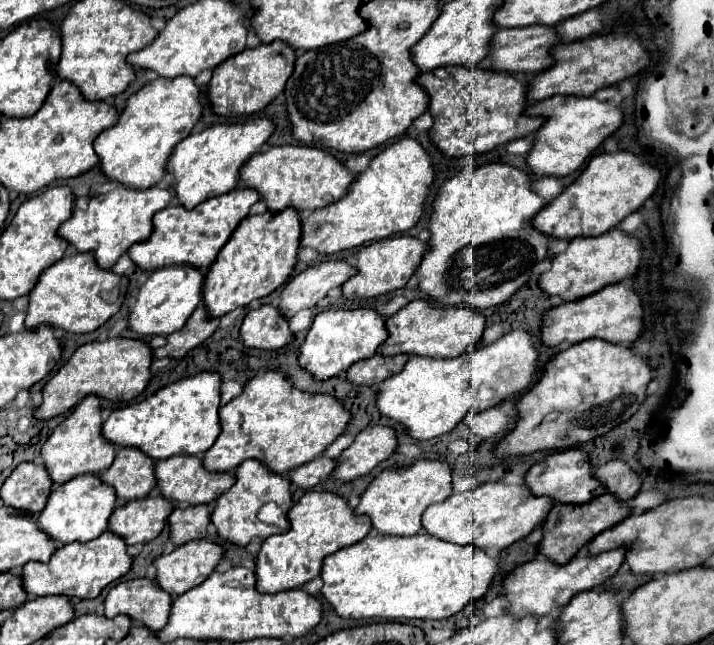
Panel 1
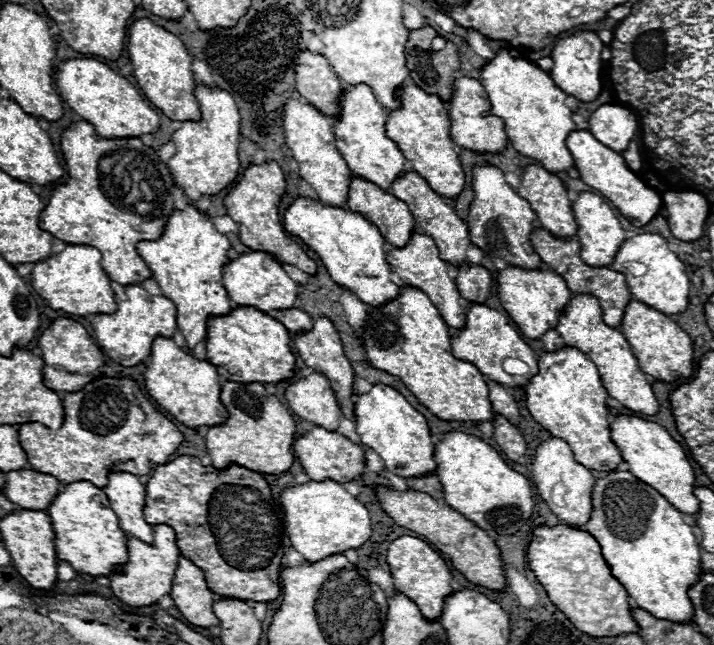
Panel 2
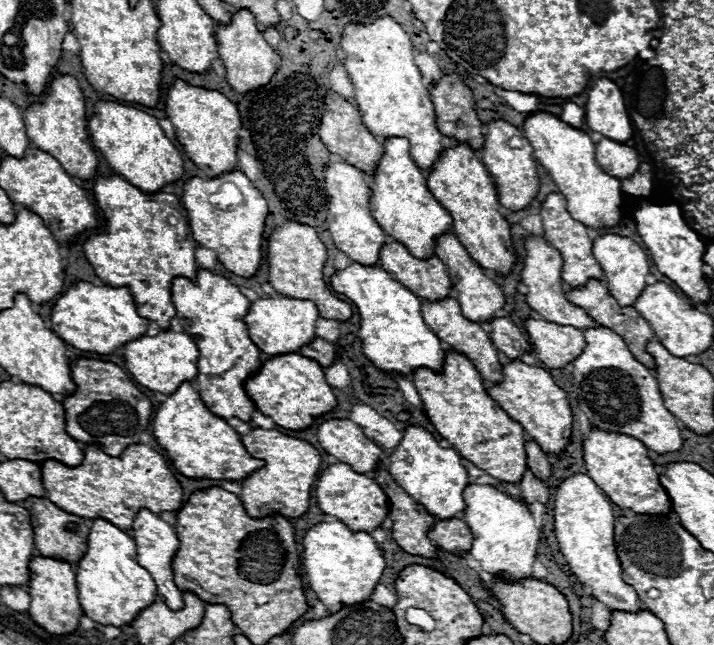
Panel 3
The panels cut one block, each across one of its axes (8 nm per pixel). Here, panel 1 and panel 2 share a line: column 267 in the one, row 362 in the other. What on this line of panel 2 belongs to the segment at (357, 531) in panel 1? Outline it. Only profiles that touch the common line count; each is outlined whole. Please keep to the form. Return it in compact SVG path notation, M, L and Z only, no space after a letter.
M566 346L560 352L544 352L538 360L540 372L526 386L526 404L536 422L540 422L552 436L560 436L570 444L576 460L588 470L614 472L622 464L618 446L610 434L608 392L602 386L596 364L584 352Z

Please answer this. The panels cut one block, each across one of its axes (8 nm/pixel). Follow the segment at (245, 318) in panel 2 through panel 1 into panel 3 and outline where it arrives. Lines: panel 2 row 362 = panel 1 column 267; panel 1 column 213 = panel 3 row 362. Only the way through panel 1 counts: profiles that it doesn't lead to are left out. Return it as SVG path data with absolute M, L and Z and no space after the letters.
M282 354L266 360L264 368L260 368L260 372L248 380L246 392L264 416L272 418L276 426L292 432L308 430L316 418L334 412L338 406L322 366L300 354Z

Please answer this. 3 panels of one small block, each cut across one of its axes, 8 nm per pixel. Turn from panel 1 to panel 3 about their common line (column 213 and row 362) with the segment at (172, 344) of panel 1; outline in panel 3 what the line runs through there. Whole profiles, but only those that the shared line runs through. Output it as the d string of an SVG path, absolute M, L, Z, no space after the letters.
M314 338L312 344L308 344L308 346L304 346L304 348L300 350L300 354L316 360L316 362L318 362L320 366L324 366L324 368L330 368L330 366L334 364L334 358L336 358L334 346L328 344L326 340L322 340L322 338Z

